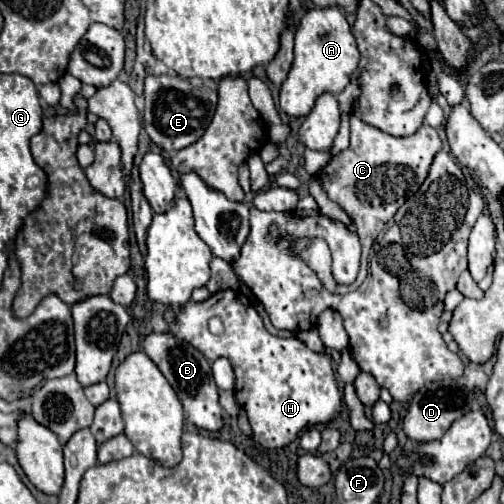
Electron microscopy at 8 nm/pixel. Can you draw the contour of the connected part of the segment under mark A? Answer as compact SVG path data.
M339 8L309 10L295 32L295 62L281 86L281 110L289 116L307 116L317 98L325 92L339 94L355 74L359 64L357 42L351 26Z

